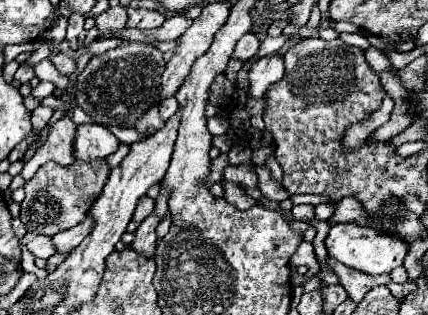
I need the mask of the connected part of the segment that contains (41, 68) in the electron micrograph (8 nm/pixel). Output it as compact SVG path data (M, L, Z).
M44 58L42 62L38 62L38 64L34 66L34 70L36 70L36 76L38 76L40 80L48 80L48 82L52 82L56 88L60 88L60 90L64 90L66 84L68 84L68 78L62 76L62 74L54 68L54 64L52 64L50 58Z

